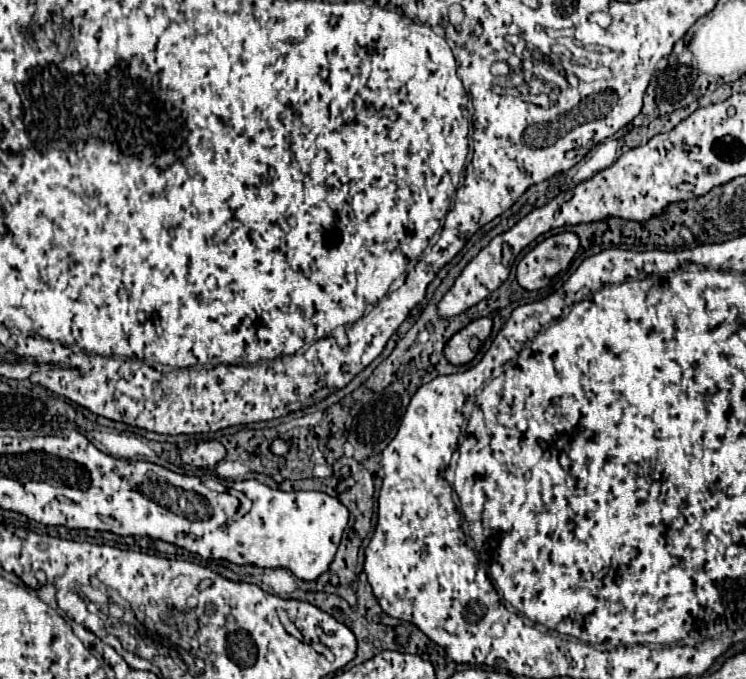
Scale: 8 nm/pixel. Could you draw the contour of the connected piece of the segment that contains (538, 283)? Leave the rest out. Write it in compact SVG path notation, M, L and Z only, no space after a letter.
M572 232L546 238L518 262L518 284L528 292L546 288L554 276L568 268L576 250L578 236Z

